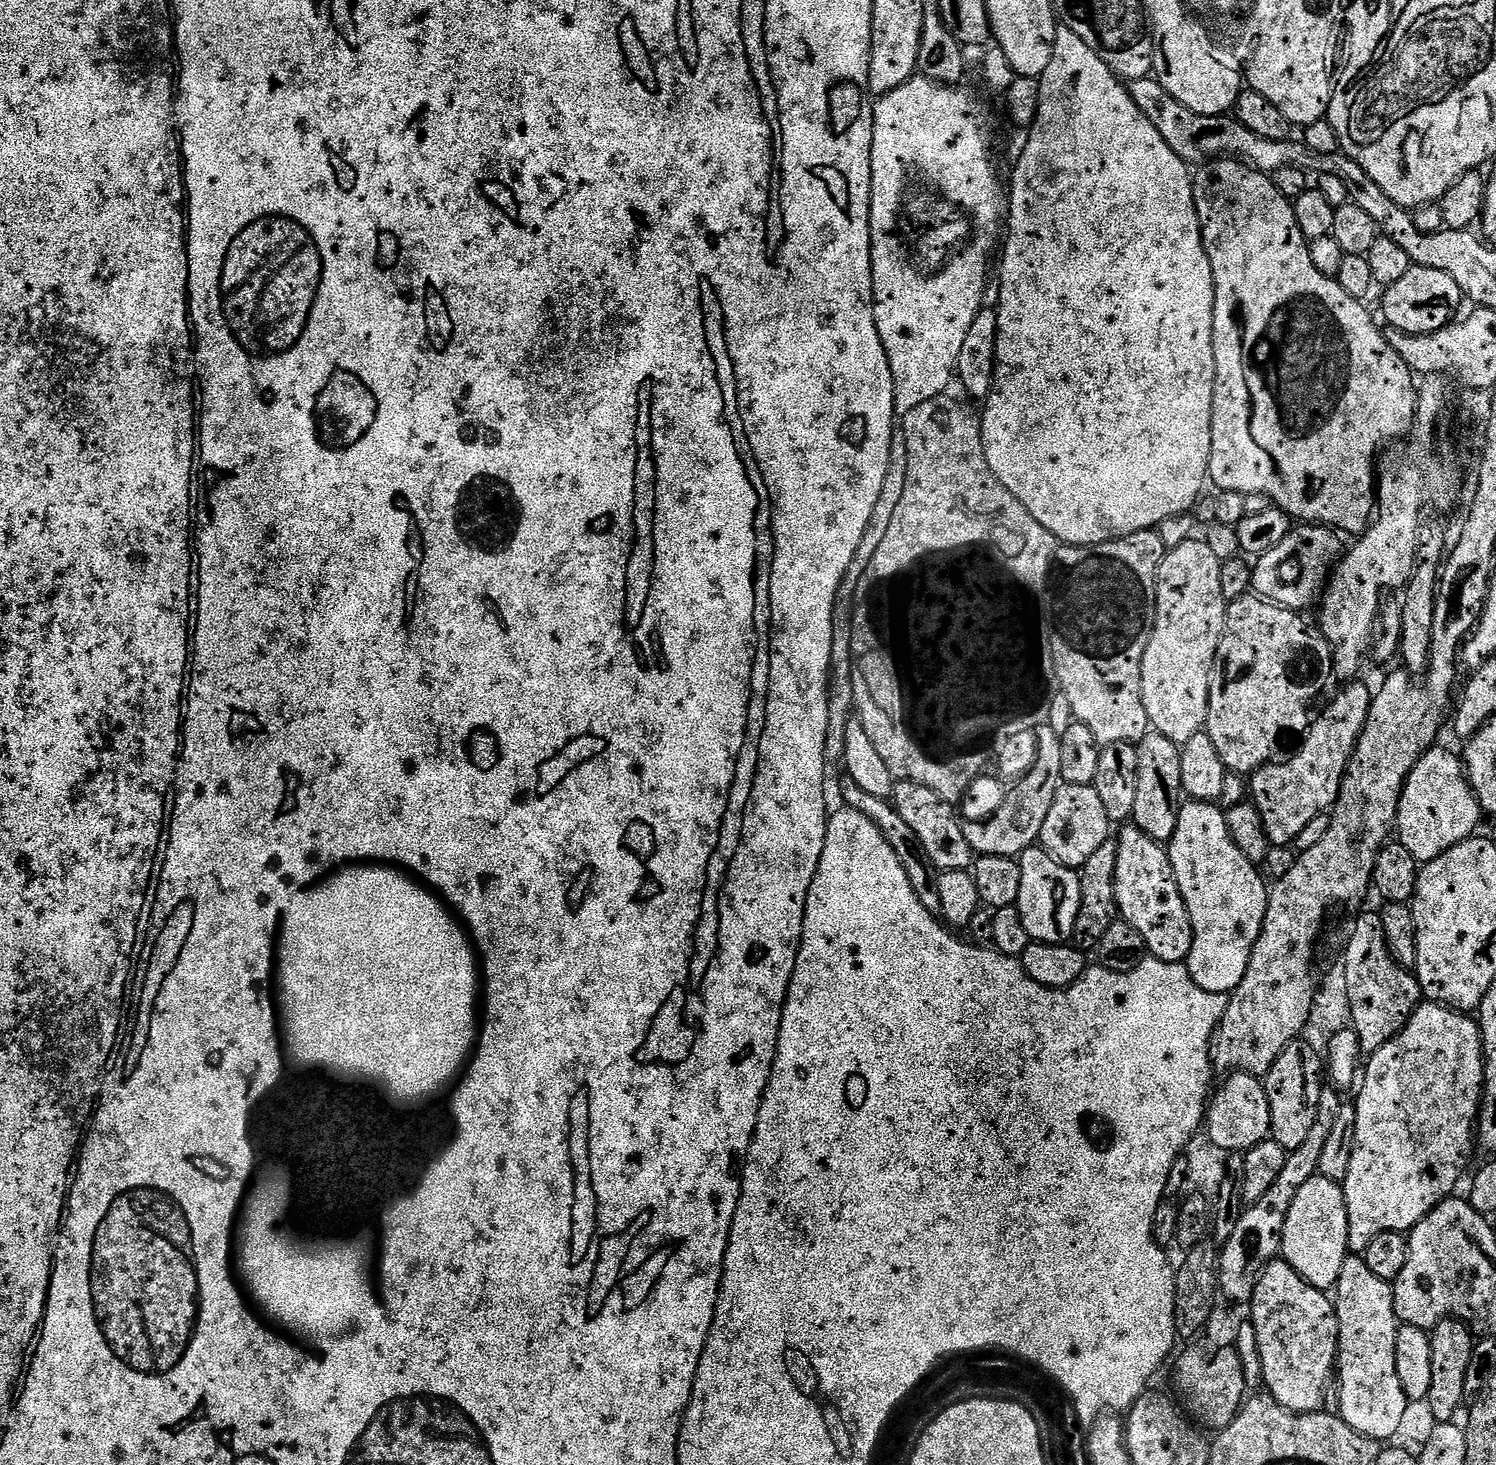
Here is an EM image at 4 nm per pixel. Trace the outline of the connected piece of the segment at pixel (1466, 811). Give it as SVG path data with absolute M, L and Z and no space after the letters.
M1433 746L1408 771L1394 821L1399 844L1418 862L1427 862L1473 835L1479 829L1480 816L1480 803L1468 785L1461 761L1446 749Z

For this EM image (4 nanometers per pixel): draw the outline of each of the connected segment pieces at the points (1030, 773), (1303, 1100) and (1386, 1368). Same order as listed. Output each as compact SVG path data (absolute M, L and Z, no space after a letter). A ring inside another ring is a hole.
M1040 726L1035 729L1036 744L1034 752L1037 757L1035 763L1029 767L1019 781L1020 785L1009 791L1008 797L987 820L979 823L965 823L963 825L964 837L973 853L982 856L1011 856L1019 857L1021 852L1033 847L1039 841L1042 822L1045 812L1052 801L1052 795L1056 793L1058 784L1054 779L1054 770L1058 769L1058 754L1060 753L1060 738L1057 729ZM1052 776L1053 780L1052 781Z
M1300 1043L1287 1044L1276 1056L1275 1062L1262 1080L1270 1114L1270 1139L1278 1142L1278 1146L1282 1146L1285 1153L1300 1148L1318 1115L1322 1060L1321 1057L1320 1060L1316 1057L1316 1052L1310 1045Z
M1349 1254L1344 1257L1334 1289L1334 1307L1338 1326L1338 1376L1340 1372L1338 1415L1369 1440L1388 1442L1384 1440L1399 1430L1410 1407L1394 1366L1398 1321L1392 1309L1392 1284L1371 1273L1359 1255Z

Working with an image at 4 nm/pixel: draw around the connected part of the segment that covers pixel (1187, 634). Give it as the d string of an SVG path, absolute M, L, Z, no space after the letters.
M1187 538L1176 548L1170 548L1160 557L1160 563L1156 565L1156 578L1154 581L1154 608L1156 604L1156 621L1151 621L1150 631L1146 636L1146 643L1143 645L1142 651L1139 653L1140 674L1138 681L1140 683L1140 704L1146 712L1146 718L1150 725L1151 731L1157 732L1159 736L1165 736L1172 744L1183 746L1186 742L1190 742L1190 738L1194 738L1201 729L1204 728L1204 718L1208 713L1208 682L1210 679L1210 669L1214 664L1214 657L1218 652L1218 637L1222 632L1222 621L1224 618L1225 601L1220 595L1220 564L1217 558L1204 545L1203 539Z

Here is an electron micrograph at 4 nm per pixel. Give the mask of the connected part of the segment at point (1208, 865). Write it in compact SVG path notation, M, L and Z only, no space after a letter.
M1184 802L1188 804L1179 805L1176 812L1176 825L1174 826L1174 834L1171 840L1167 841L1166 851L1168 854L1168 866L1172 869L1172 879L1176 881L1176 888L1180 891L1180 897L1182 902L1186 906L1186 914L1188 915L1188 921L1192 923L1192 945L1188 951L1188 958L1186 961L1186 967L1188 969L1188 977L1198 985L1202 990L1206 990L1209 996L1224 996L1225 994L1231 994L1238 985L1246 972L1246 966L1248 965L1248 958L1252 953L1252 947L1254 942L1258 938L1260 933L1260 927L1264 921L1264 911L1268 905L1268 892L1266 891L1266 884L1260 881L1260 876L1256 873L1257 865L1253 861L1249 860L1247 856L1244 856L1240 850L1238 850L1236 844L1232 842L1228 834L1228 827L1224 822L1224 812L1221 809L1216 809L1217 805L1212 802Z

